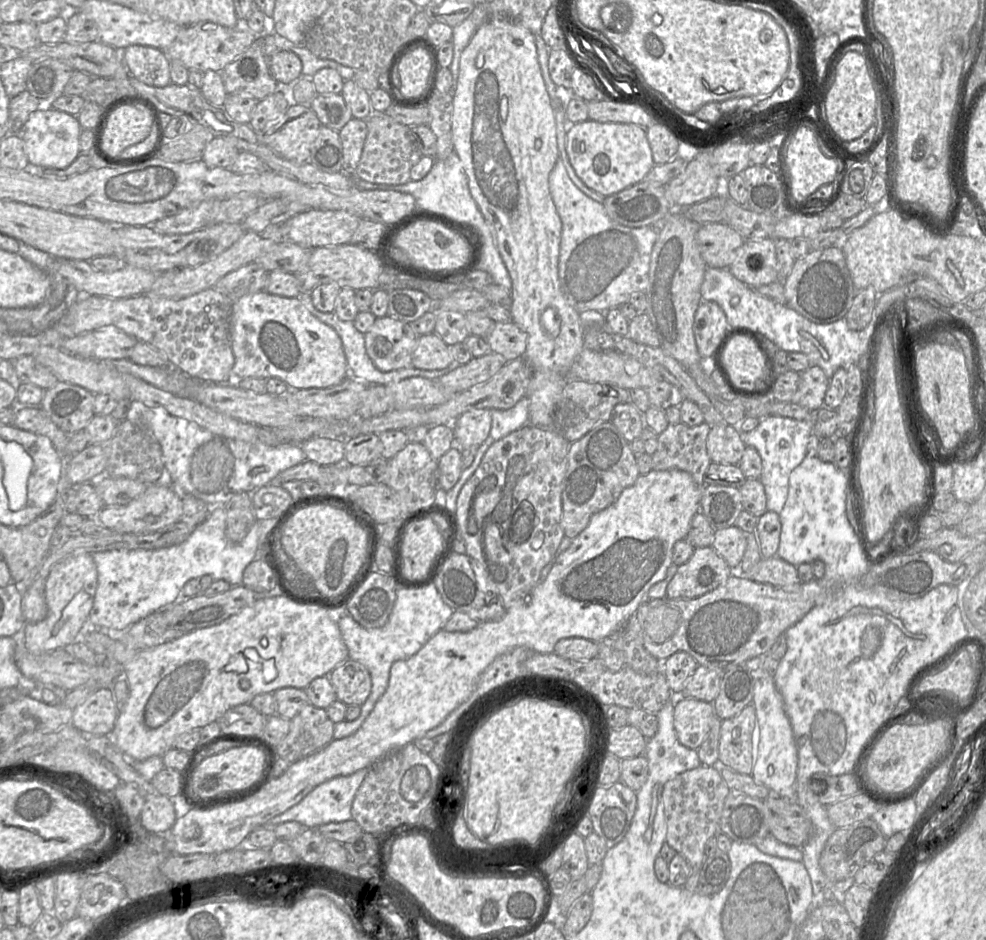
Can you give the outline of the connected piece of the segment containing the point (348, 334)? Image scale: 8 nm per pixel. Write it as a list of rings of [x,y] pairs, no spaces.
[[[301,293],[298,296],[298,298],[312,315],[318,318],[321,322],[332,327],[339,335],[342,341],[344,354],[348,363],[349,375],[357,380],[360,380],[368,384],[389,385],[389,384],[396,384],[404,379],[411,377],[423,377],[427,379],[438,380],[438,378],[448,374],[451,371],[451,368],[445,368],[441,370],[421,370],[414,367],[409,367],[389,372],[382,372],[375,367],[375,365],[369,358],[365,348],[364,334],[359,332],[355,328],[353,322],[341,320],[334,312],[325,313],[316,309],[315,306],[313,305],[310,293]]]

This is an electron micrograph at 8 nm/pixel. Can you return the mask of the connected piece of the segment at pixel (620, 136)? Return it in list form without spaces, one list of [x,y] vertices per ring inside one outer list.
[[[593,120],[569,124],[566,151],[578,177],[603,196],[616,194],[643,181],[655,165],[646,129],[636,124]]]

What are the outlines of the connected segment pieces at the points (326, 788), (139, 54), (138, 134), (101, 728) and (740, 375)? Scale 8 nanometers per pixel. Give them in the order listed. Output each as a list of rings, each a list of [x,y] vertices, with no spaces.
[[[362,768],[352,774],[337,776],[319,784],[299,803],[271,819],[267,826],[261,827],[272,827],[274,829],[278,824],[287,821],[296,821],[302,824],[305,828],[316,828],[326,823],[341,822],[352,819],[352,803],[355,794],[368,771],[368,768]]]
[[[130,45],[122,50],[122,61],[133,77],[149,86],[165,87],[171,83],[170,59],[163,50]]]
[[[122,105],[110,114],[101,147],[109,156],[118,157],[123,154],[129,144],[138,144],[145,140],[152,131],[151,125],[152,116],[147,108],[141,105]]]
[[[102,688],[75,709],[71,724],[88,734],[111,736],[117,716],[118,706],[112,688]]]
[[[737,335],[730,338],[718,361],[731,382],[738,388],[752,388],[755,381],[764,374],[764,356],[746,336]]]

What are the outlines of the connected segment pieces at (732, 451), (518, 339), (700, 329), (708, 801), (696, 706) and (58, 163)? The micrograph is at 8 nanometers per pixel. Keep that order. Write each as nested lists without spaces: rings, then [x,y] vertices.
[[[727,423],[711,427],[706,446],[712,462],[731,465],[738,465],[747,447],[739,429]]]
[[[497,322],[486,337],[490,351],[502,355],[507,362],[524,355],[527,346],[527,334],[514,322]]]
[[[700,303],[694,317],[693,331],[701,358],[711,357],[727,327],[727,317],[718,303]]]
[[[704,766],[685,771],[667,781],[662,792],[667,824],[666,842],[681,854],[692,868],[701,868],[705,844],[719,831],[719,820],[725,798],[730,792],[720,774],[720,766]]]
[[[675,697],[674,729],[679,742],[697,750],[716,716],[713,703],[689,697]]]
[[[52,107],[48,110],[36,110],[33,113],[31,113],[27,122],[20,130],[20,133],[17,135],[12,135],[12,136],[18,136],[24,141],[25,152],[28,156],[28,160],[29,160],[29,163],[31,166],[41,167],[41,168],[46,168],[46,169],[64,169],[64,168],[67,168],[68,166],[70,166],[76,160],[76,158],[81,154],[81,149],[80,149],[80,134],[81,134],[81,132],[82,132],[82,127],[78,121],[77,116],[70,115],[66,112],[57,110]]]

